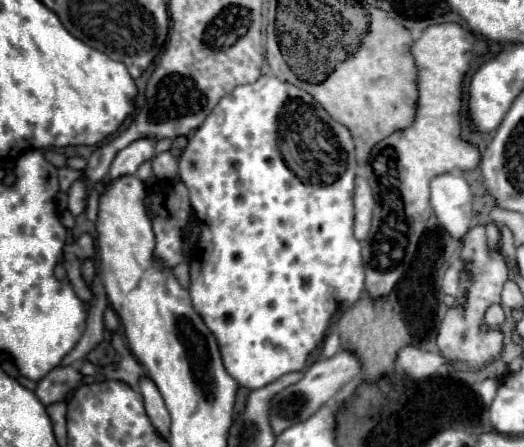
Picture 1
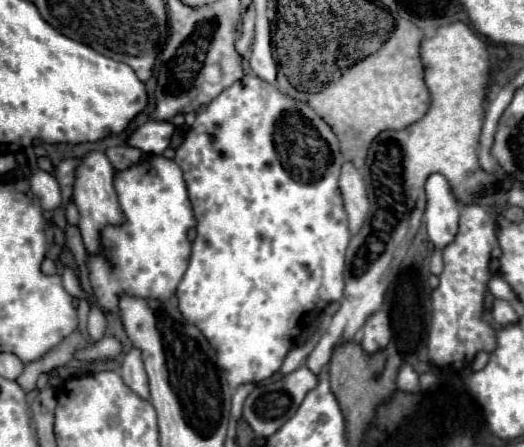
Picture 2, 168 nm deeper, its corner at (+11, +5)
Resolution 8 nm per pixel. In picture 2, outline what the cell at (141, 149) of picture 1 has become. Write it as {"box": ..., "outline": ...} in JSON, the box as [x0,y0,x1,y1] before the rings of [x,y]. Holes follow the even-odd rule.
{"box":[127,120,173,154],"outline":[[[149,120],[129,136],[127,144],[147,154],[161,154],[169,146],[171,134],[173,134],[173,126],[169,122]]]}

